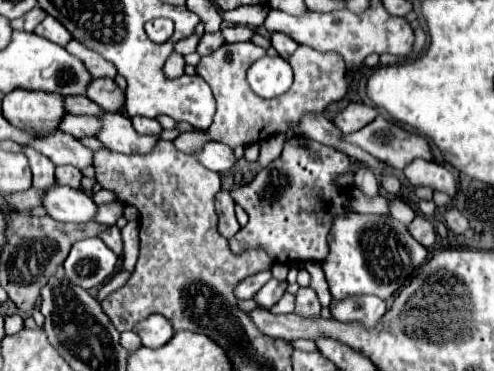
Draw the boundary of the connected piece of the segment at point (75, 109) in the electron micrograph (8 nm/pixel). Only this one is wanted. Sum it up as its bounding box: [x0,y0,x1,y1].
[63,94,103,114]

